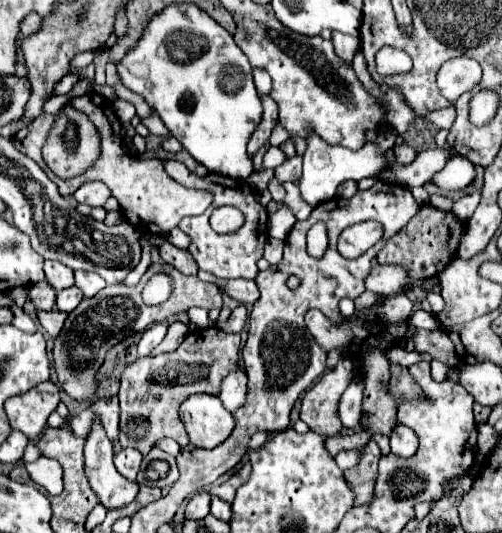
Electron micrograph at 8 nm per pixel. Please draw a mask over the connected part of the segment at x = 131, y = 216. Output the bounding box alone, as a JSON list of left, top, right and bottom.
[21,92,213,236]

